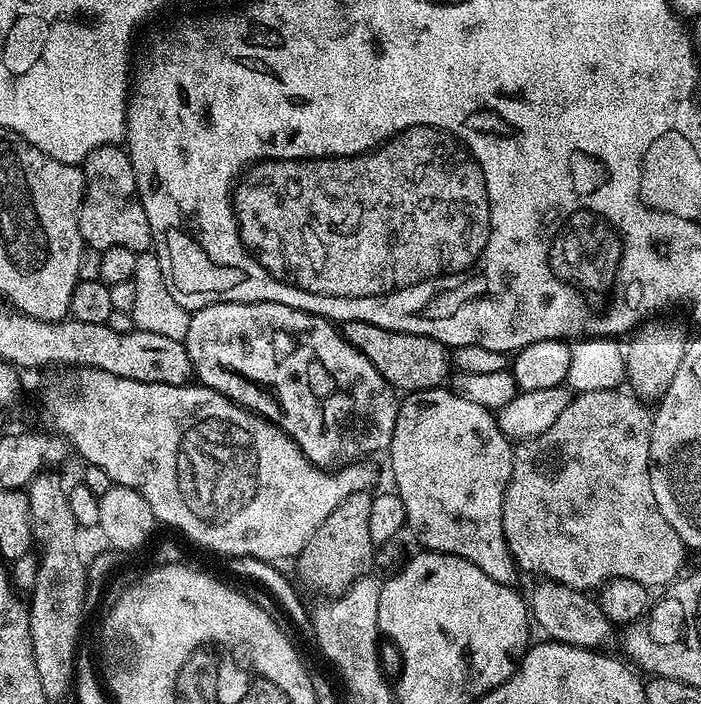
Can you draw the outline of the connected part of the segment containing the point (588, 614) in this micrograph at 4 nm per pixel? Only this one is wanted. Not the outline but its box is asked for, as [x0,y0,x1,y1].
[530,579,614,650]

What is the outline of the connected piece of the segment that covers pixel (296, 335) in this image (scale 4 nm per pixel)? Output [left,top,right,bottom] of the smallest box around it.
[183,302,398,470]

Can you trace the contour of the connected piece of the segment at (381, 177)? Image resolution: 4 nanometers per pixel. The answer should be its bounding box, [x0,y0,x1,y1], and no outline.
[232,124,492,300]

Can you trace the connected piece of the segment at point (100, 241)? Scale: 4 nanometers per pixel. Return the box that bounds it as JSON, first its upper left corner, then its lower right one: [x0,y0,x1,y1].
[78,144,153,253]

